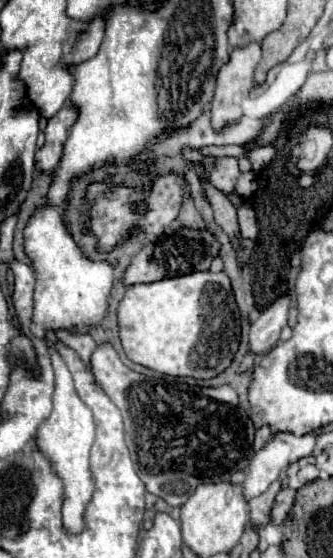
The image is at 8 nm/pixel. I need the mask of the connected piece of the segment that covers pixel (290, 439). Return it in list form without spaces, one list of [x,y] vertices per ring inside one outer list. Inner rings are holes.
[[[287,432],[275,434],[275,438],[271,438],[267,446],[251,458],[247,478],[243,482],[245,500],[263,494],[271,482],[281,478],[281,470],[285,470],[289,464],[311,456],[315,440],[317,432],[309,432],[305,436],[293,436]]]

